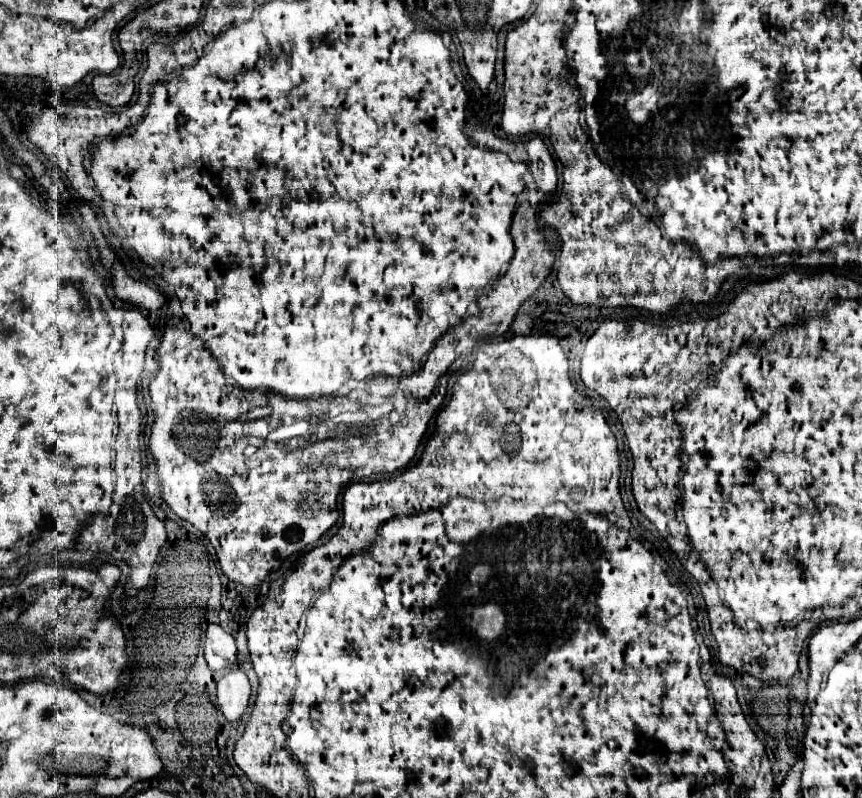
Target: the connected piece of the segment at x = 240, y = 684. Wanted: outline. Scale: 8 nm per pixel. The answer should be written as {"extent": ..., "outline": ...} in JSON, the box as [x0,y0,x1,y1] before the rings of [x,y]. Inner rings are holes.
{"extent":[218,669,250,723],"outline":[[[230,669],[220,681],[218,681],[218,709],[224,713],[224,717],[230,723],[242,721],[250,701],[250,683],[244,671]]]}

